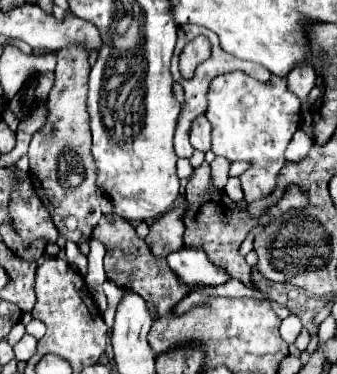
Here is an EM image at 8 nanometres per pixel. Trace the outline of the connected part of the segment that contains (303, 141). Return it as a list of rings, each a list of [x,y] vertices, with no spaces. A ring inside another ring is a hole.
[[[298,129],[286,148],[286,160],[288,162],[304,160],[313,145],[314,141],[302,129]]]

